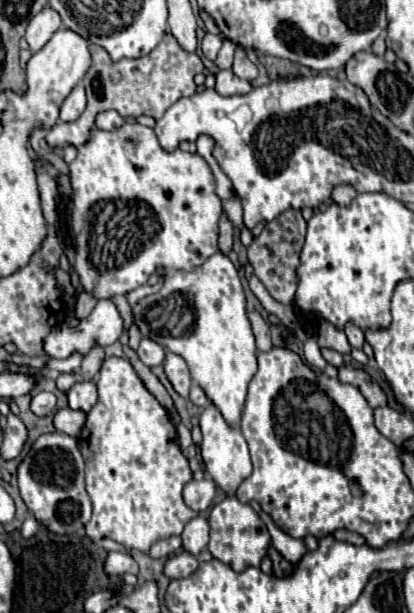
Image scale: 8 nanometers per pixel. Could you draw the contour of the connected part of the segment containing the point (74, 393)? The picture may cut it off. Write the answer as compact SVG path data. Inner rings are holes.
M79 382L67 392L67 398L69 398L69 408L89 412L93 408L93 404L97 402L95 384L93 382Z

